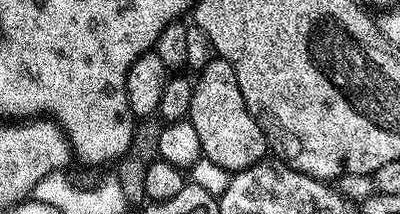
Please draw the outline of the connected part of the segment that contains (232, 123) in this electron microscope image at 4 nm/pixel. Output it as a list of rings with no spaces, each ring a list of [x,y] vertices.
[[[214,56],[210,64],[206,64],[206,68],[195,75],[187,121],[192,122],[194,129],[198,131],[198,140],[202,140],[203,157],[229,172],[245,170],[255,162],[263,162],[269,153],[264,129],[246,108],[238,80],[234,76],[234,68],[225,58]]]

